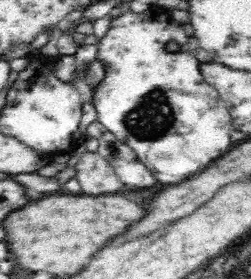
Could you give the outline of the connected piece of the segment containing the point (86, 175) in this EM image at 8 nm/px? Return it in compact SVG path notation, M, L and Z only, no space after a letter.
M84 152L76 162L76 180L80 182L86 194L108 194L118 192L122 182L116 172L108 166L108 162L96 152Z

